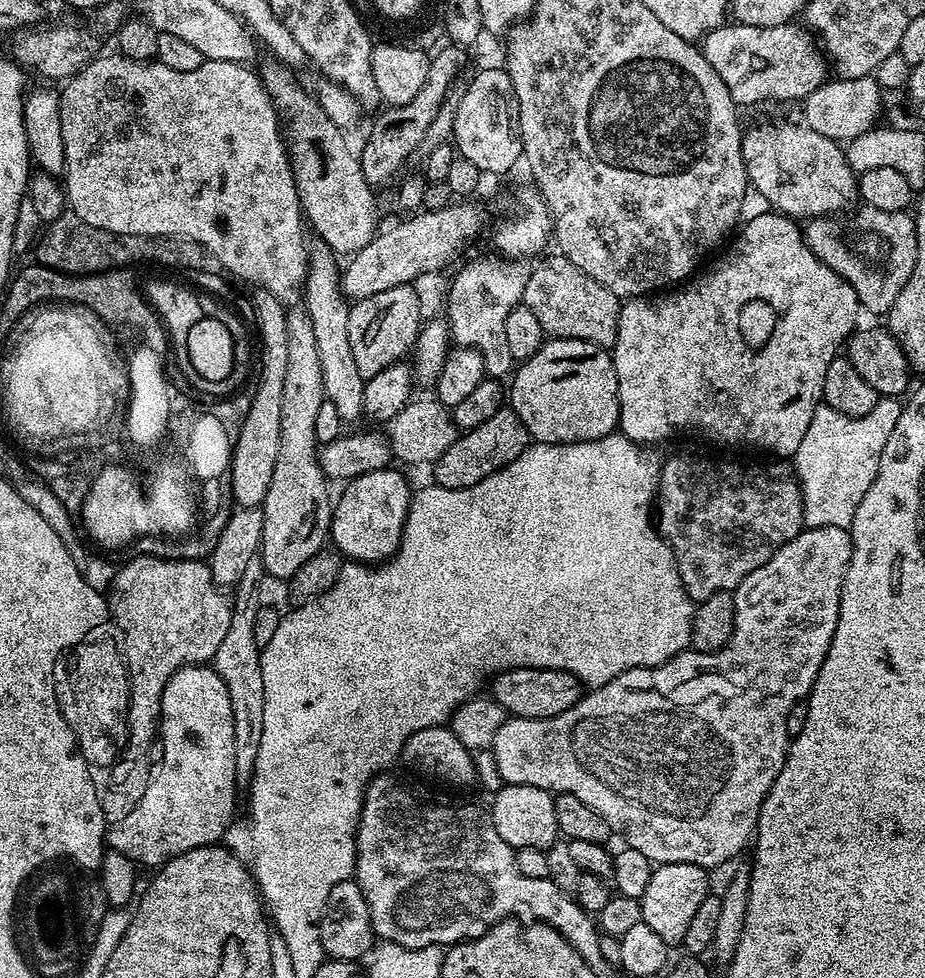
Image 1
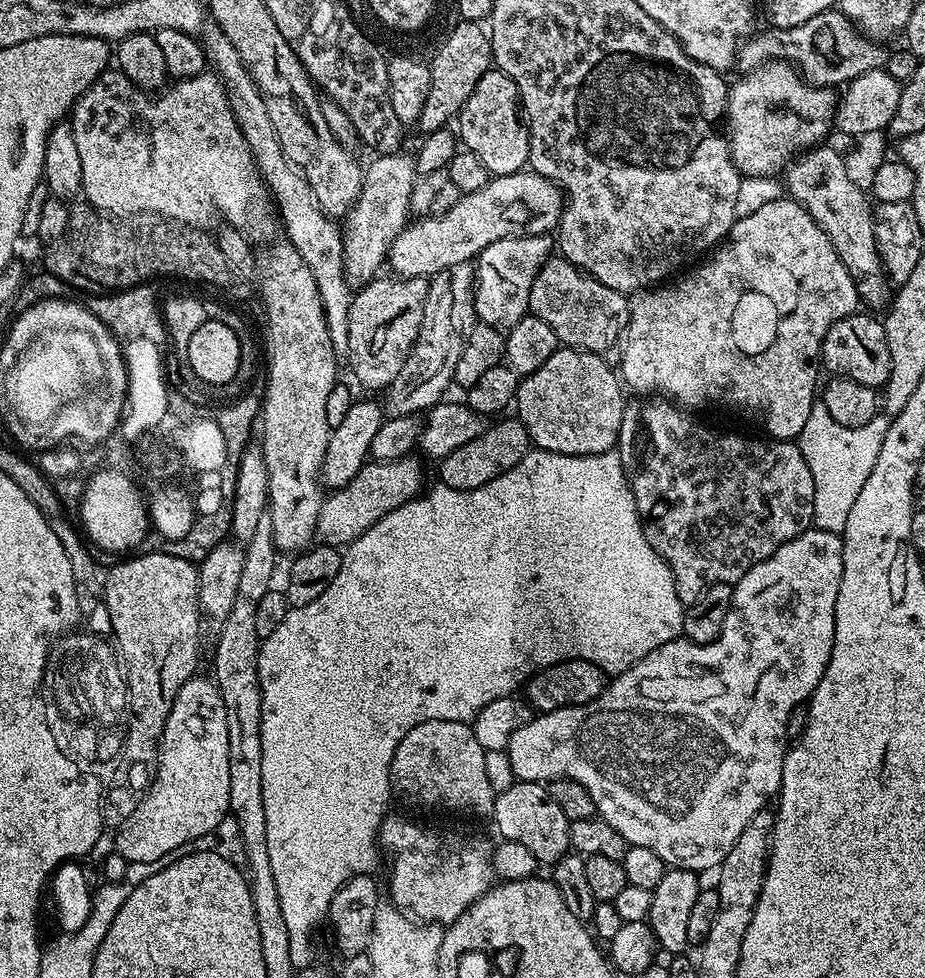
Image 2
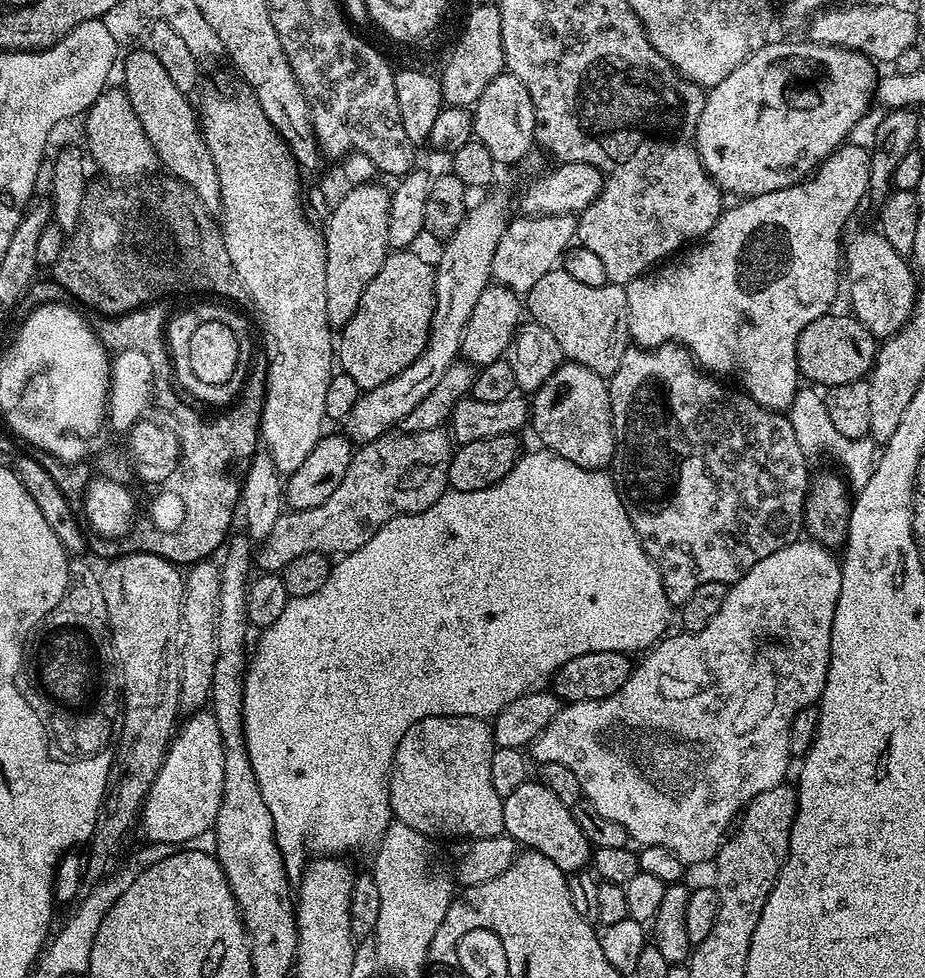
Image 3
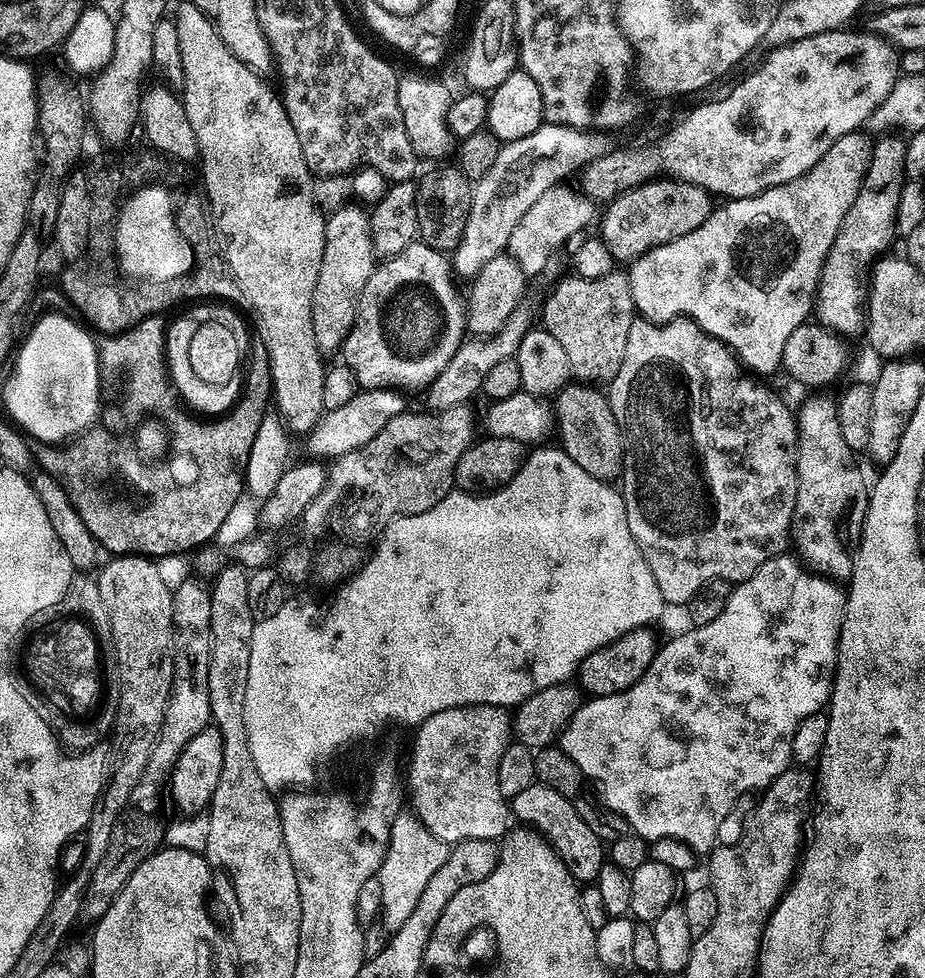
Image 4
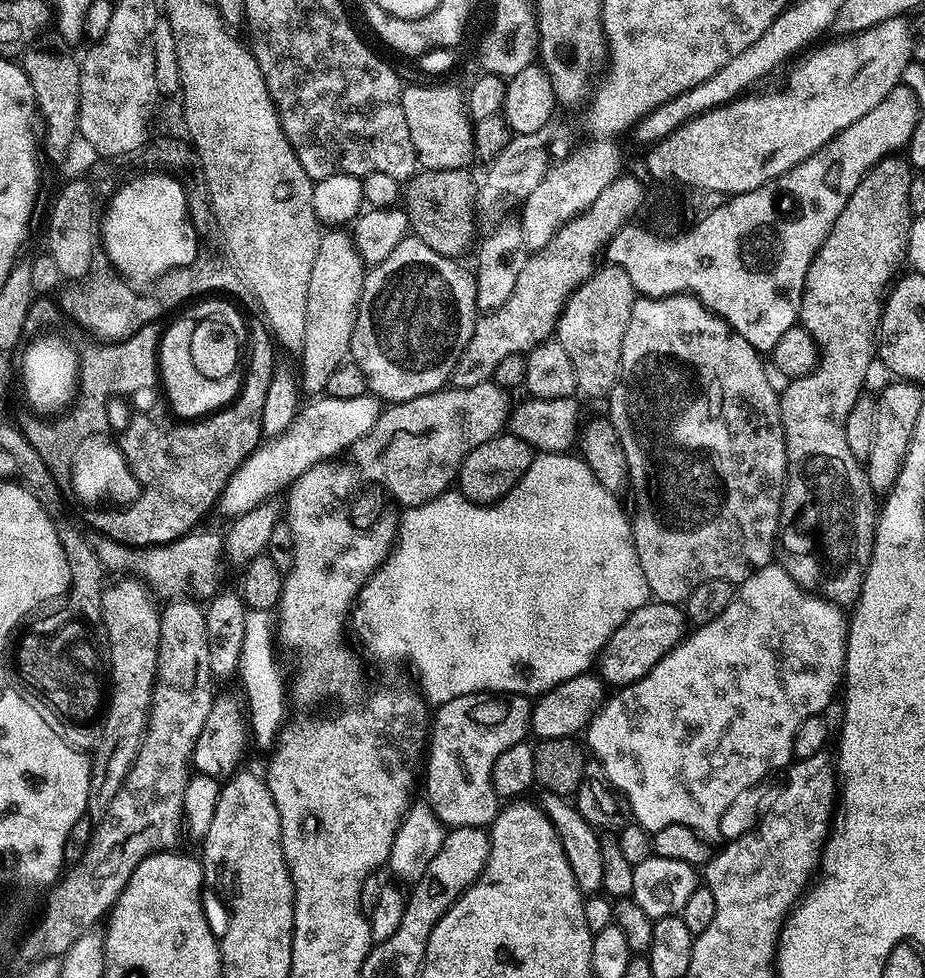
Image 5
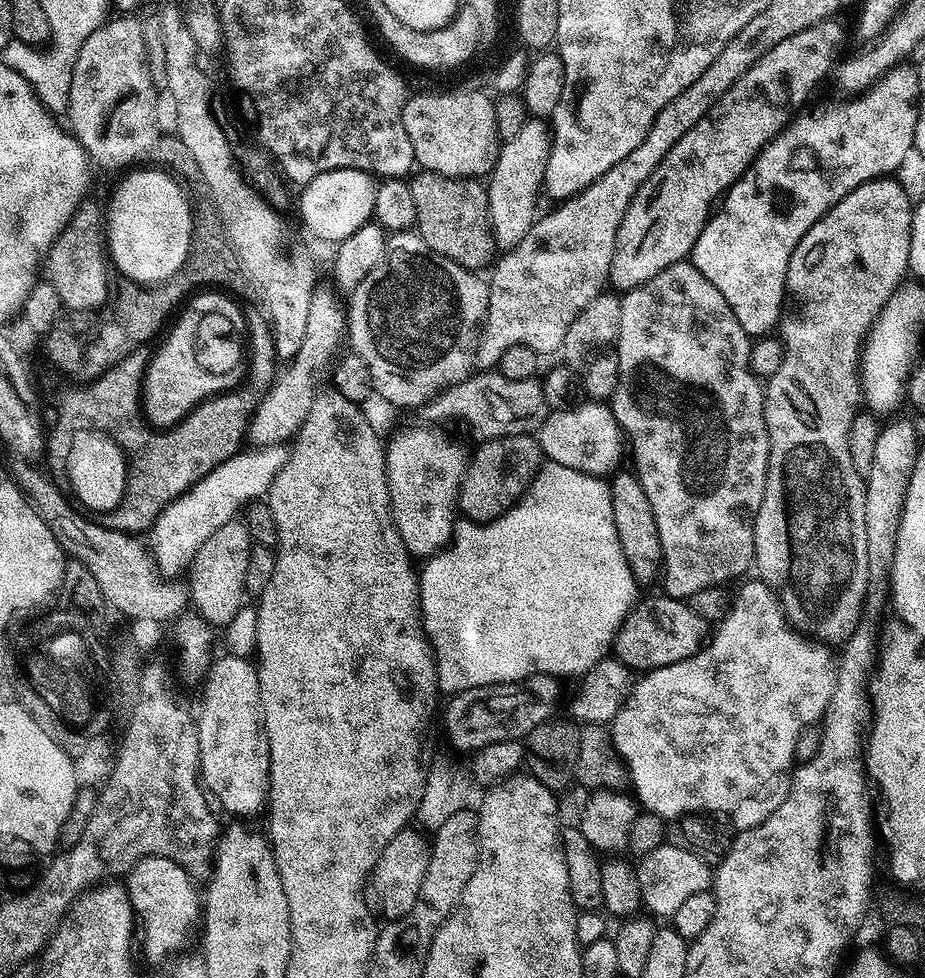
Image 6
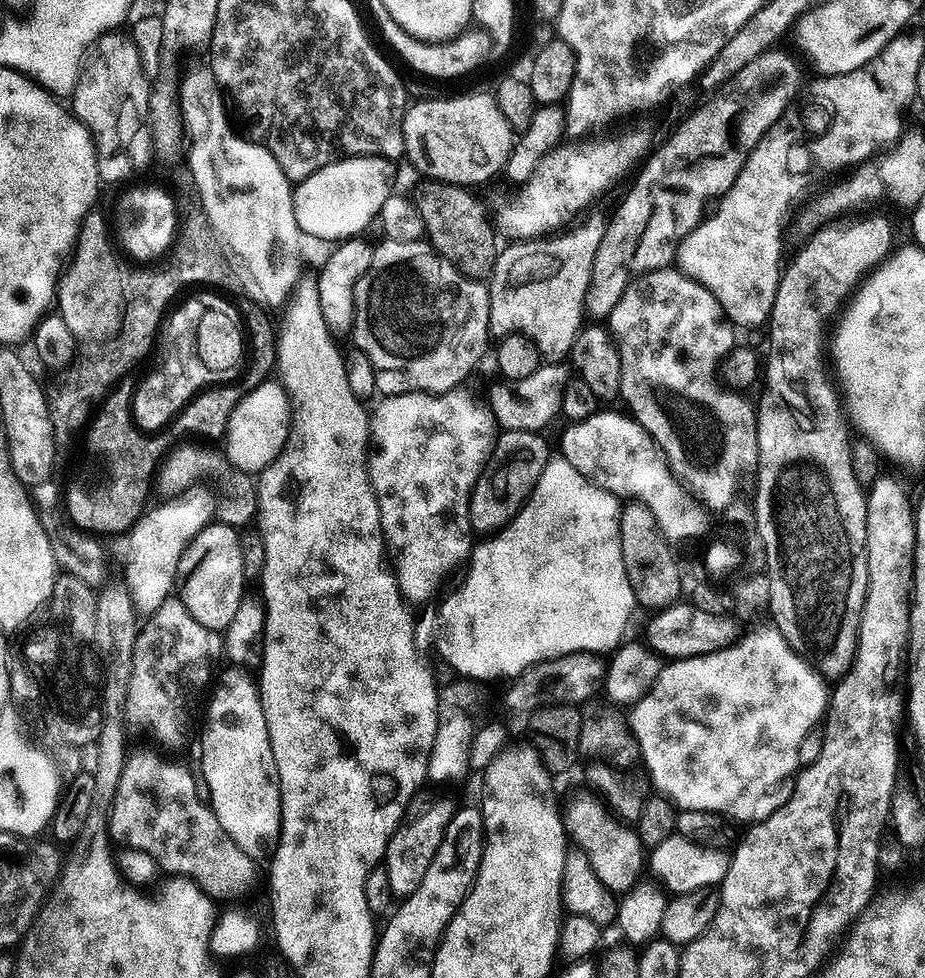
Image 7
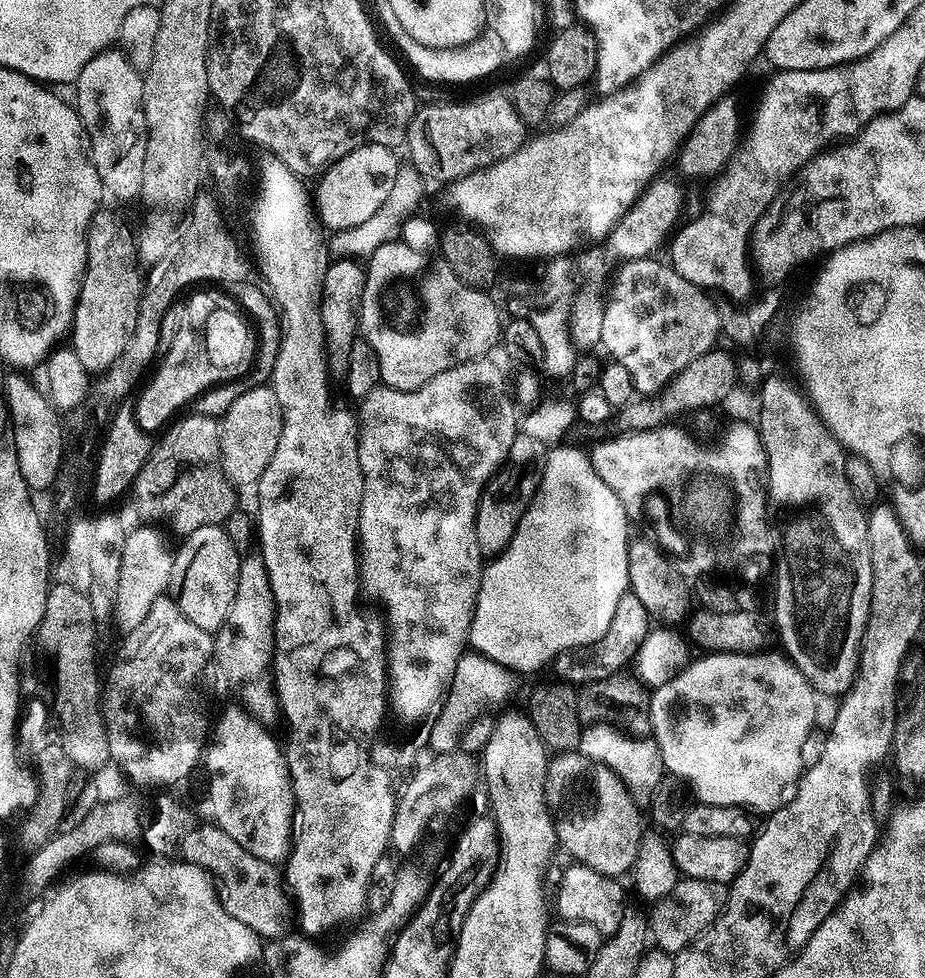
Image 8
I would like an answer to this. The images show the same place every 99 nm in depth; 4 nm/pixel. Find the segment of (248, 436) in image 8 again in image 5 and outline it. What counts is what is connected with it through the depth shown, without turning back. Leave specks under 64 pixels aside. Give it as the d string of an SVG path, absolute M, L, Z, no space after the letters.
M344 230L325 231L318 242L318 254L314 254L314 270L310 270L310 286L306 290L306 334L298 361L305 393L323 393L330 374L349 359L365 275L366 265L351 235Z

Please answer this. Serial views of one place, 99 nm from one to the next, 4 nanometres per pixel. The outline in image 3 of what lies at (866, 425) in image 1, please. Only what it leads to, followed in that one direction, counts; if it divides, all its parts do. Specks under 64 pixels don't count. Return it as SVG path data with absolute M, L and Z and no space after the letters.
M801 386L796 390L796 397L792 407L787 409L788 421L794 426L798 442L802 450L809 457L815 458L823 452L829 452L834 459L840 463L839 471L846 477L847 483L853 489L865 488L870 482L872 471L876 468L878 459L878 445L875 440L868 436L862 438L846 438L834 430L834 422L830 422L830 414L826 414L826 402L821 393L816 393L817 389L812 386Z

